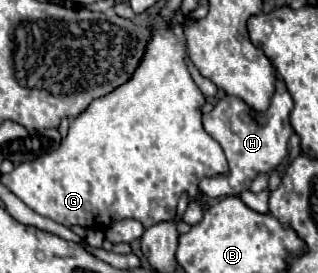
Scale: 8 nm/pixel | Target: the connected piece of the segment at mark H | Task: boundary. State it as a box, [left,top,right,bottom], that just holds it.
[199,78,293,198]

